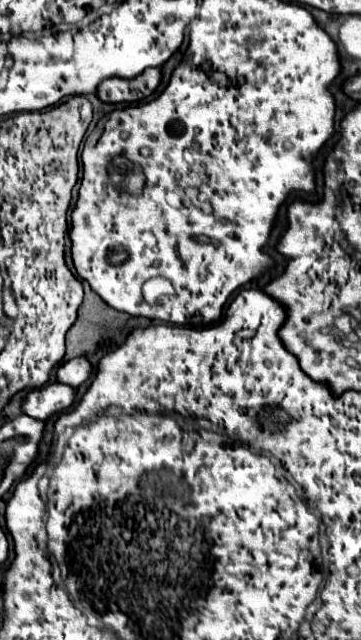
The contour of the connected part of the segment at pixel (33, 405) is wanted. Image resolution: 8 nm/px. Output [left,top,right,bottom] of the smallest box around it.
[22,383,74,419]

